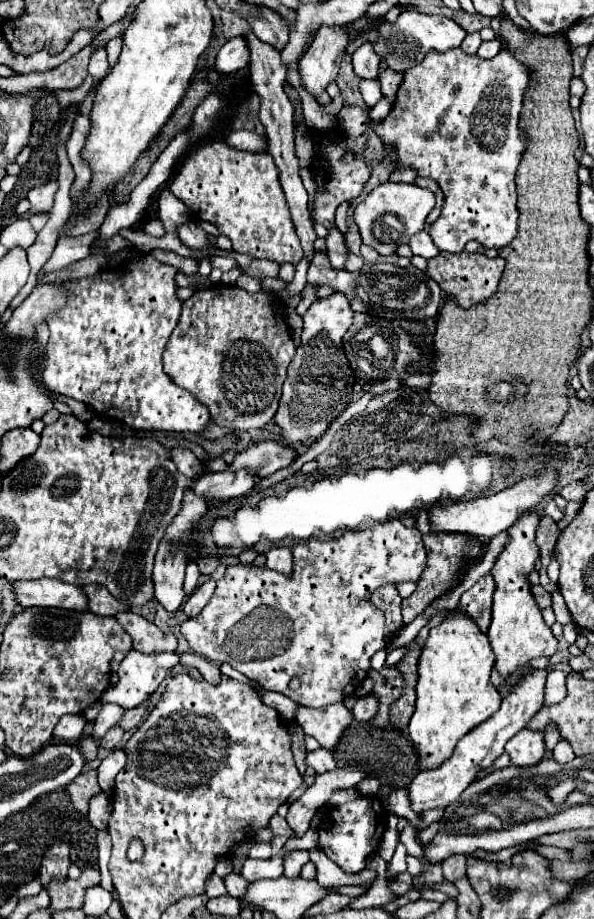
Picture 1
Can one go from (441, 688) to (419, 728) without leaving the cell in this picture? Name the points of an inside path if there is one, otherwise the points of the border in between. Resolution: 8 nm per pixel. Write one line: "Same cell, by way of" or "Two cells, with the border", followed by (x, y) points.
Same cell, by way of (438, 710)

